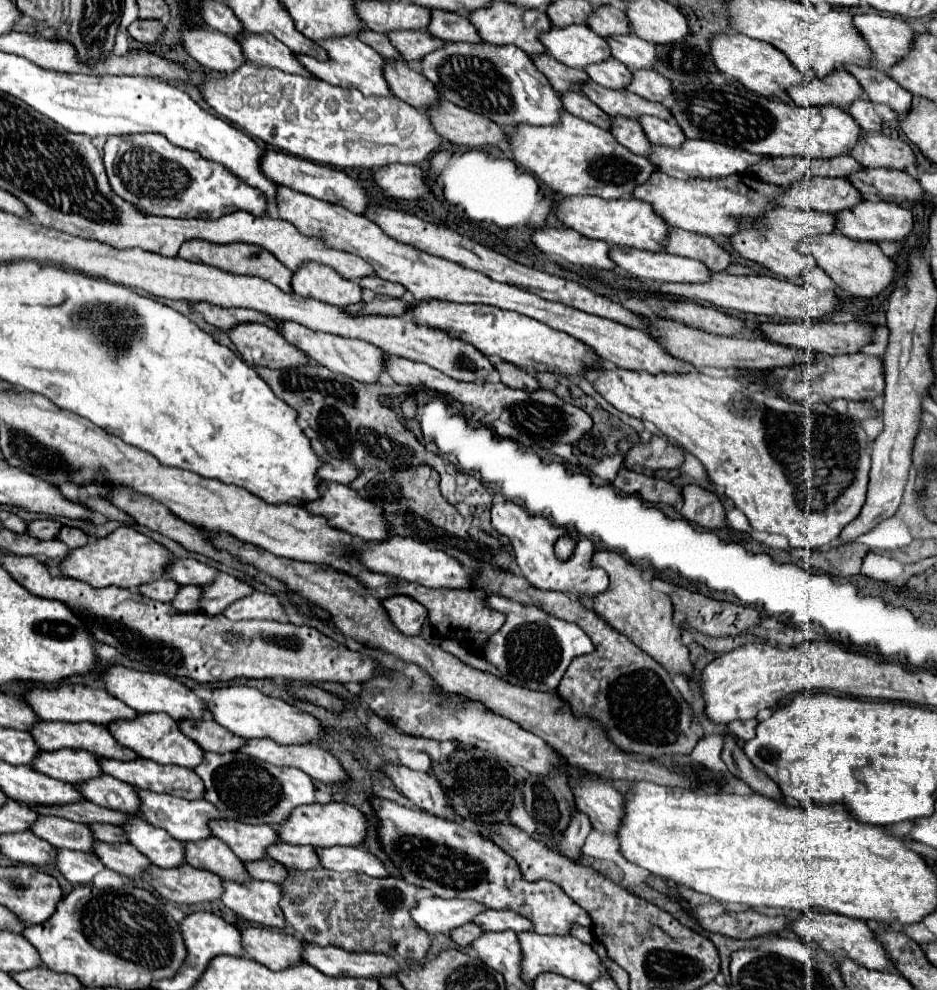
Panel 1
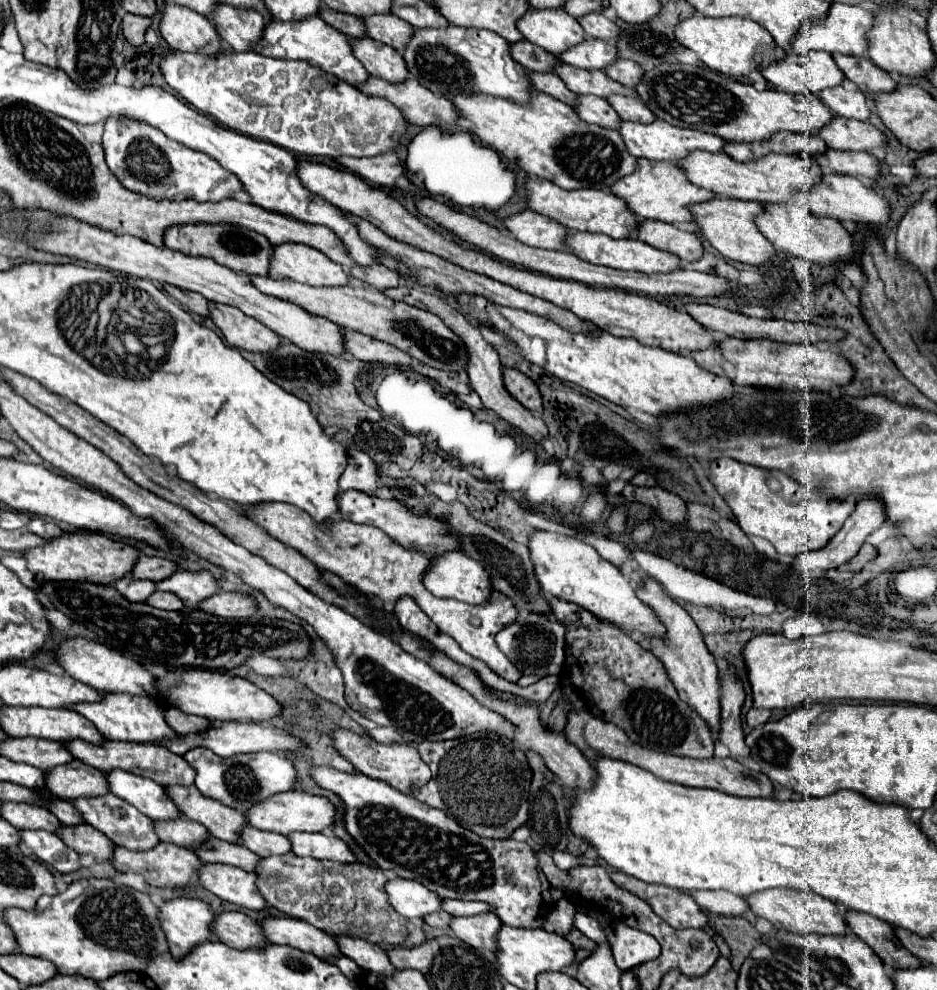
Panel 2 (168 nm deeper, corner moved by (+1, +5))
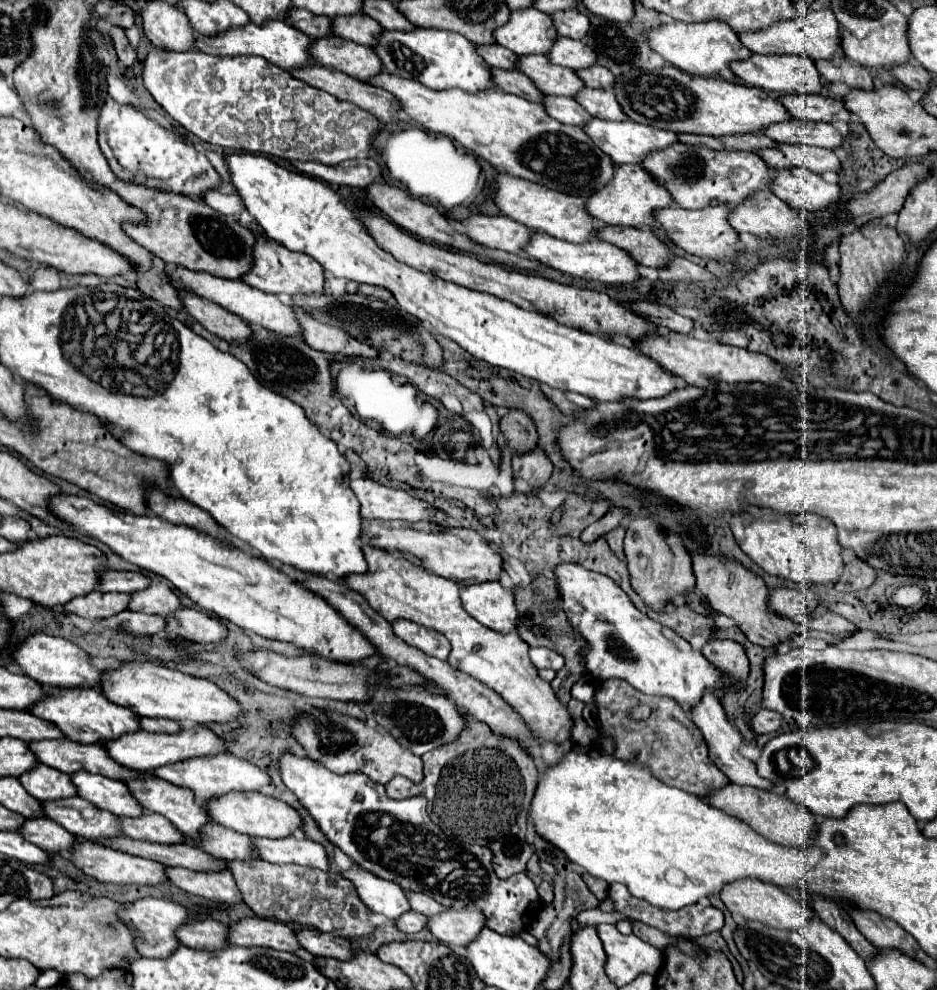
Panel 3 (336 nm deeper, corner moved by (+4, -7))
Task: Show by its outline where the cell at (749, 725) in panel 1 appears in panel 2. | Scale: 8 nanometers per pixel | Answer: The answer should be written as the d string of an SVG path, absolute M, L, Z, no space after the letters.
M751 708L751 710L747 712L747 724L749 724L751 728L755 728L755 726L759 726L759 724L765 724L765 722L769 720L769 716L771 716L771 710Z

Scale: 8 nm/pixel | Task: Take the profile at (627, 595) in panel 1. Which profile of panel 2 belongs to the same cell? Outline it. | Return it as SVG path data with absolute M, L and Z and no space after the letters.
M649 580L645 586L637 588L637 596L643 602L647 602L655 610L659 620L667 626L665 640L651 640L651 652L665 664L667 674L669 674L671 682L675 684L681 700L687 702L689 706L693 706L697 710L697 714L707 722L707 726L713 732L719 732L721 730L721 706L719 706L721 698L719 698L717 664L715 664L713 654L707 650L697 624L685 612L683 606L679 606L675 600L671 600L661 590L657 580Z

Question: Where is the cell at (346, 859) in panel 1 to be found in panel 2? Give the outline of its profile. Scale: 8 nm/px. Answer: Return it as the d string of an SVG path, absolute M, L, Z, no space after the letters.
M293 832L287 836L291 842L291 852L295 856L311 856L317 860L333 860L333 862L355 862L349 846L333 834L321 832Z

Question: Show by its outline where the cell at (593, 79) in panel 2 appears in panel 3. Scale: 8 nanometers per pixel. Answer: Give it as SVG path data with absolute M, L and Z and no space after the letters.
M540 54L522 56L518 62L518 70L522 70L548 96L576 98L576 94L584 88L584 82L574 70L554 66L546 56Z

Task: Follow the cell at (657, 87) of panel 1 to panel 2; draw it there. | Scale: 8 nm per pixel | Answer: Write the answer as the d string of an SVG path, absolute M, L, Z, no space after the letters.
M615 60L603 70L611 80L623 84L623 86L635 86L637 78L641 78L643 70L633 60Z

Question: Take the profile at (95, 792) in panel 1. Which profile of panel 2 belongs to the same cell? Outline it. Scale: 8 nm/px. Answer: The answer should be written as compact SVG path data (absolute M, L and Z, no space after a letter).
M71 760L65 766L55 766L45 772L45 788L57 798L73 800L79 796L101 796L107 794L107 780L103 772L87 766L79 760Z

